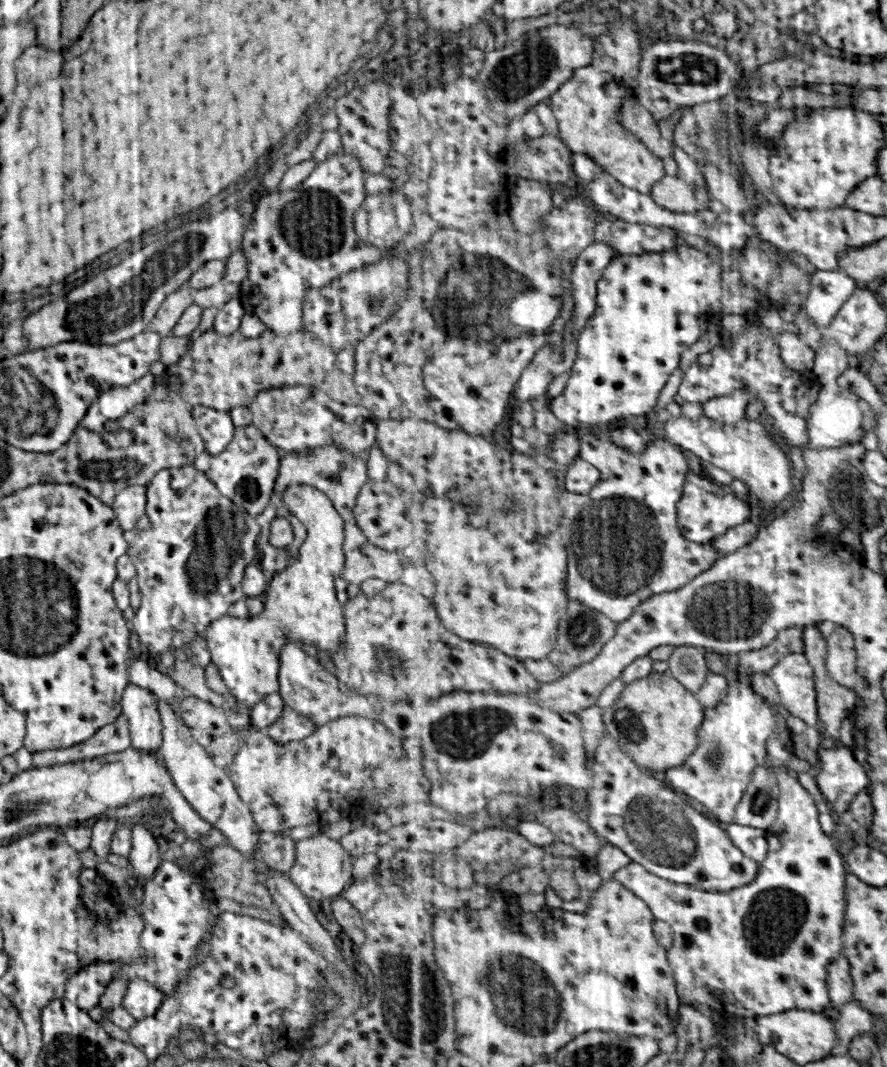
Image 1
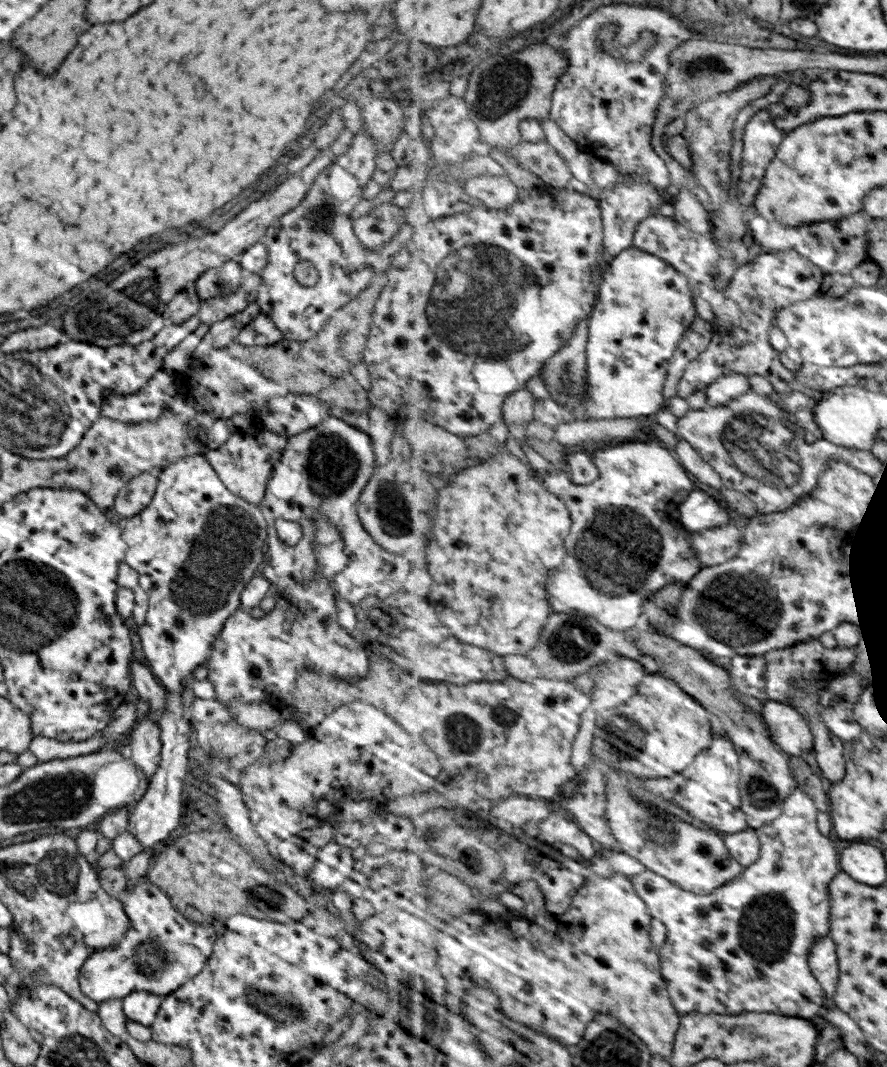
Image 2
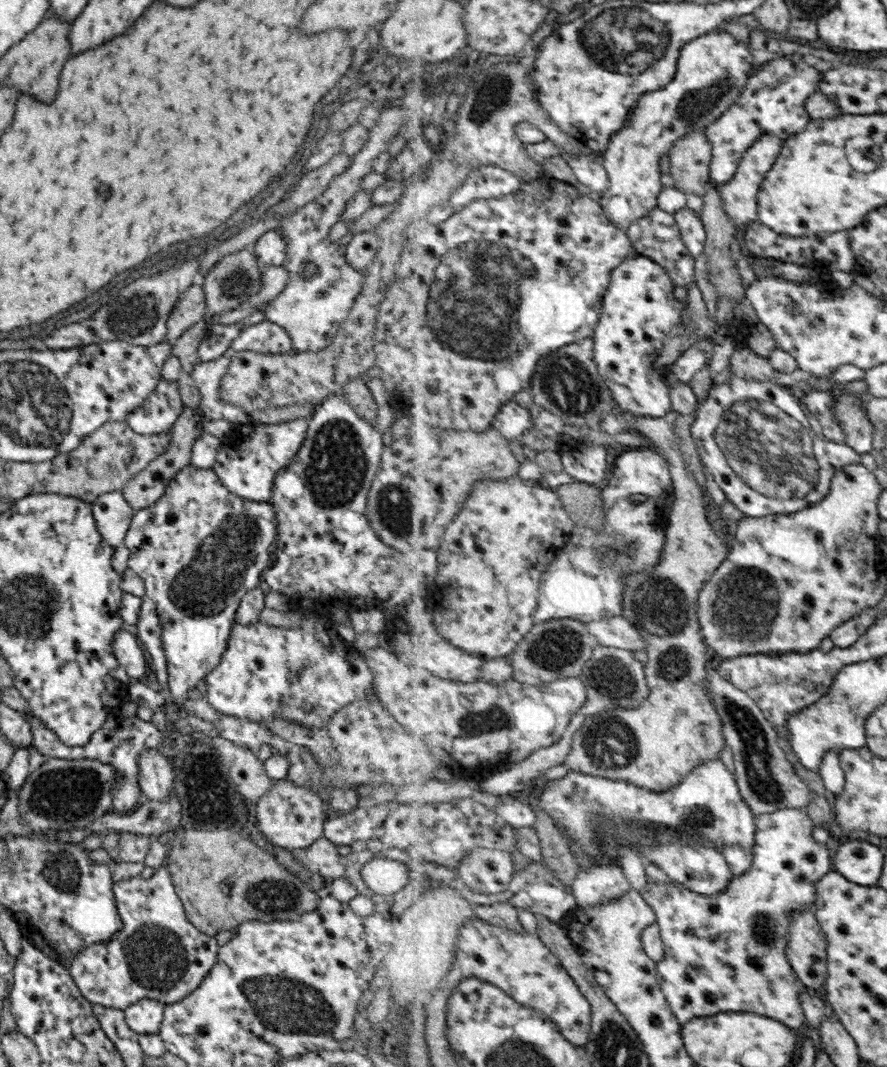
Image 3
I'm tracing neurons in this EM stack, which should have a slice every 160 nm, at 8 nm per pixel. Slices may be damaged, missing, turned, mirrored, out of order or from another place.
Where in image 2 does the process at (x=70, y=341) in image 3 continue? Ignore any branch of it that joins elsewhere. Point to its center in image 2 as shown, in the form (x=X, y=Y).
(x=43, y=338)

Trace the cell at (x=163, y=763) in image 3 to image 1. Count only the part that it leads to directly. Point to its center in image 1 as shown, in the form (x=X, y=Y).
(x=141, y=708)

